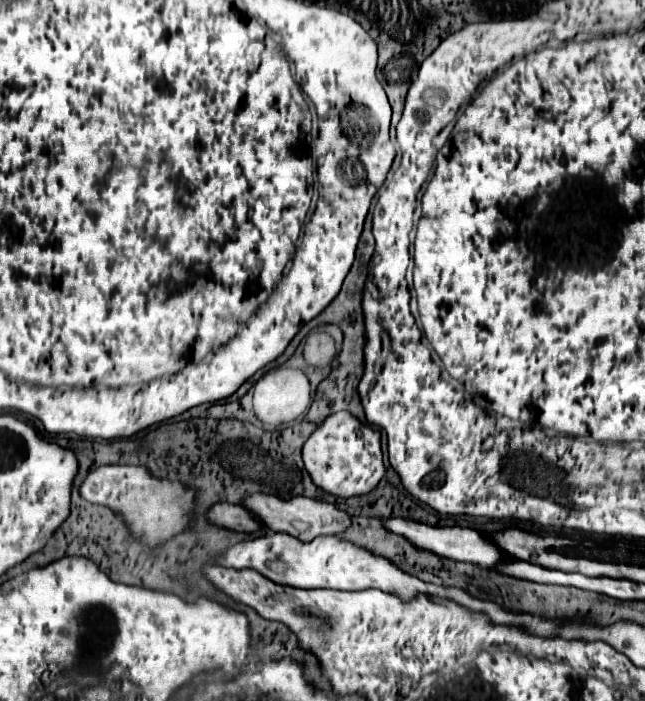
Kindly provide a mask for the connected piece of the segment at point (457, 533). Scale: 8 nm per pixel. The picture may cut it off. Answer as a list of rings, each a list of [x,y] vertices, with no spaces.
[[[383,518],[381,524],[389,532],[405,536],[413,546],[419,546],[419,548],[429,550],[433,554],[439,554],[443,558],[471,562],[471,564],[477,564],[481,568],[493,568],[499,560],[505,560],[505,556],[499,552],[499,548],[495,548],[495,544],[491,544],[491,540],[487,540],[481,532],[471,530],[471,528],[461,528],[461,526],[441,528],[441,526],[429,526],[429,524],[415,522],[415,520],[405,520],[405,518]]]

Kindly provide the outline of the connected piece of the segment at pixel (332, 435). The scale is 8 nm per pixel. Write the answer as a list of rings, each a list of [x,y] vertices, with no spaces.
[[[335,412],[315,428],[303,446],[303,462],[315,486],[341,498],[367,494],[385,476],[379,430],[361,424],[349,412]]]

